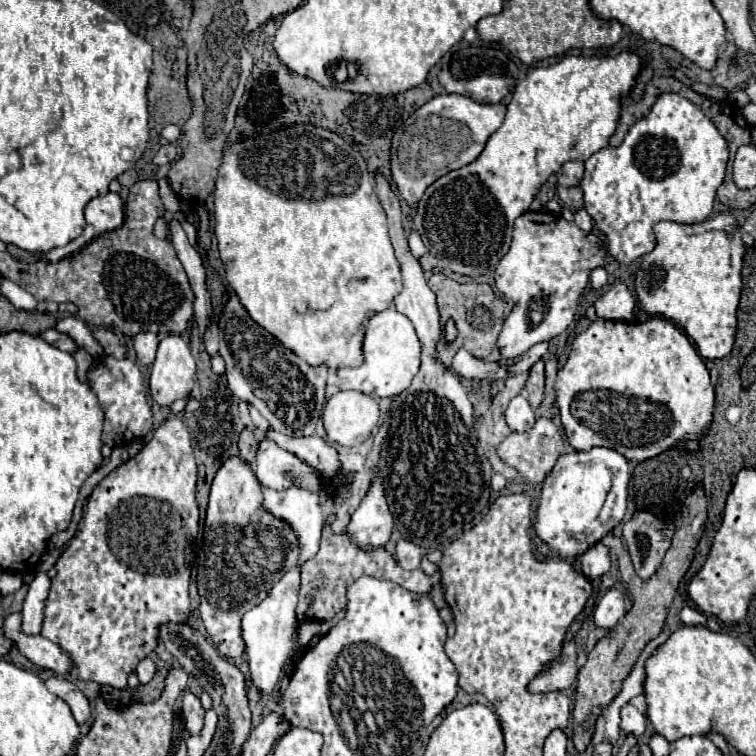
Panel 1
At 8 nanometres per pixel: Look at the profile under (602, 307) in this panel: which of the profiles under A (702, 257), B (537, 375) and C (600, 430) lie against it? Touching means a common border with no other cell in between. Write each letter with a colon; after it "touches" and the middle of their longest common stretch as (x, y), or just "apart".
A: touches (635, 299)
B: apart
C: touches (613, 319)

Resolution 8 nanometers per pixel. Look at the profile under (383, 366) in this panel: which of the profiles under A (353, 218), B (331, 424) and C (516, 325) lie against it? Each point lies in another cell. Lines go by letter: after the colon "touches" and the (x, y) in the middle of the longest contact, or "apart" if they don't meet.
A: touches (363, 340)
B: touches (363, 392)
C: apart

